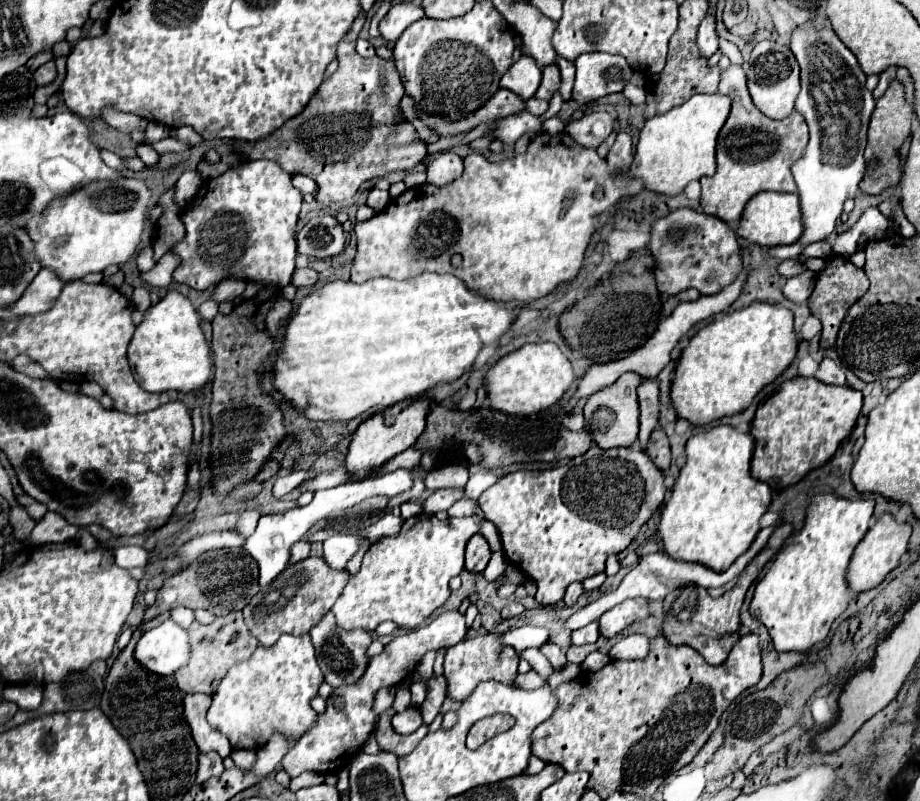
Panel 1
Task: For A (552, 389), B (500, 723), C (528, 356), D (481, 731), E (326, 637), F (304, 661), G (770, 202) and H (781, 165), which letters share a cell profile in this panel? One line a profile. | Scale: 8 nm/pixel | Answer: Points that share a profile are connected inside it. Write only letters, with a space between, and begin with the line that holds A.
A C
B D
E
F
G
H

